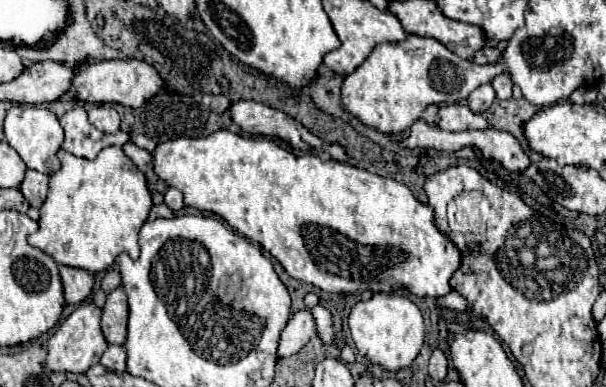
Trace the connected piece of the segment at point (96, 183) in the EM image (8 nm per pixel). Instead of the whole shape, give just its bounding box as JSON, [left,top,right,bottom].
[28,147,152,273]

